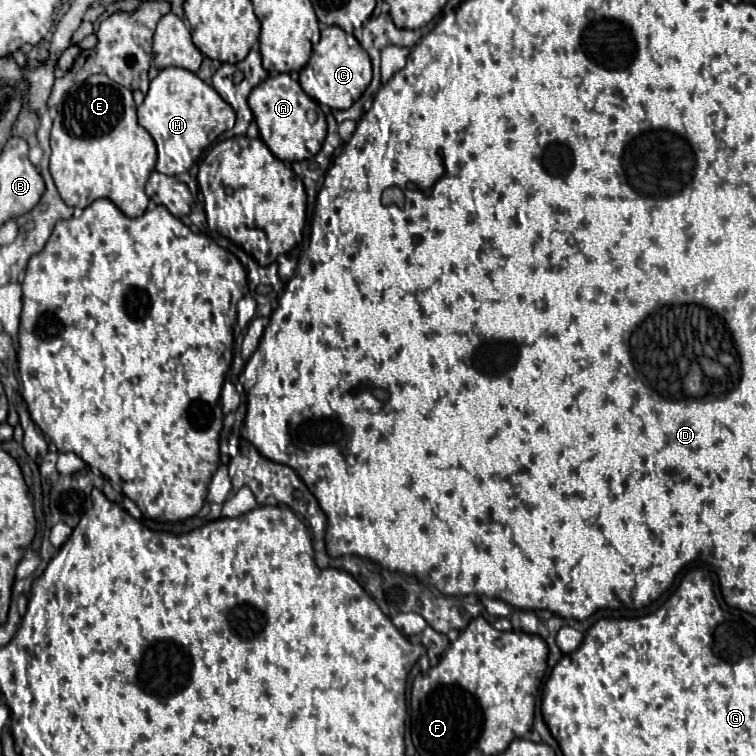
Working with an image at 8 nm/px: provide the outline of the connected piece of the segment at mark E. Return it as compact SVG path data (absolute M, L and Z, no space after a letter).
M105 74L89 76L85 82L79 82L69 88L63 102L57 106L57 116L53 120L53 130L50 134L51 158L49 168L55 180L55 186L63 198L63 202L71 208L87 208L97 198L111 200L123 214L141 216L147 208L150 199L145 194L145 182L149 180L157 152L153 154L155 140L151 134L139 126L135 102L131 90L113 82Z

